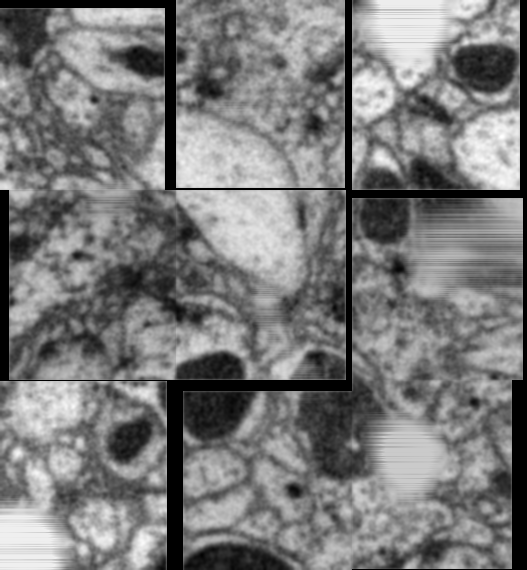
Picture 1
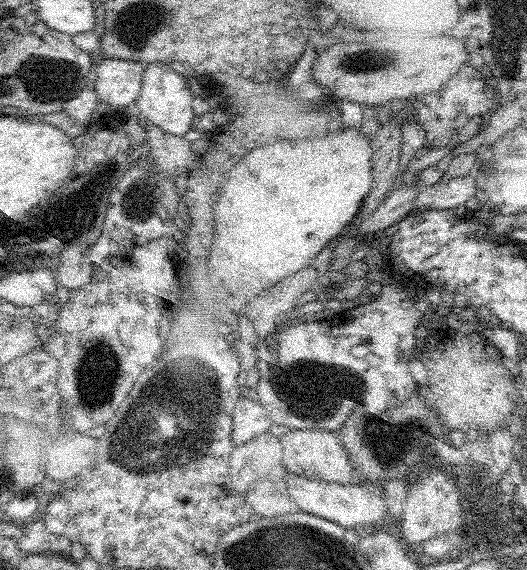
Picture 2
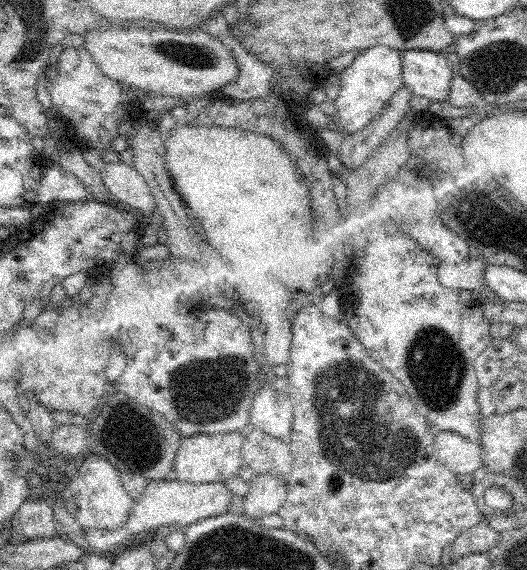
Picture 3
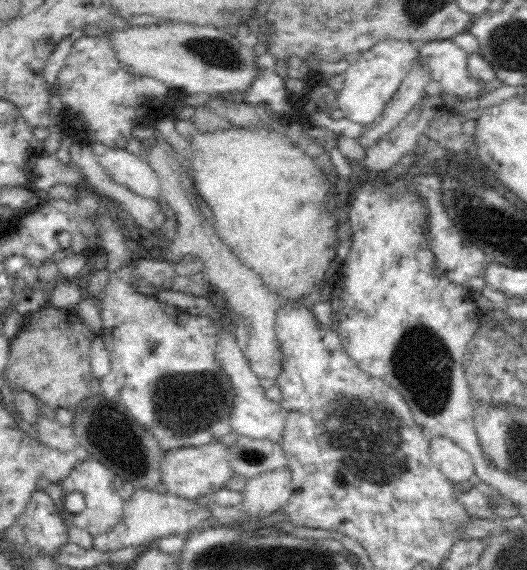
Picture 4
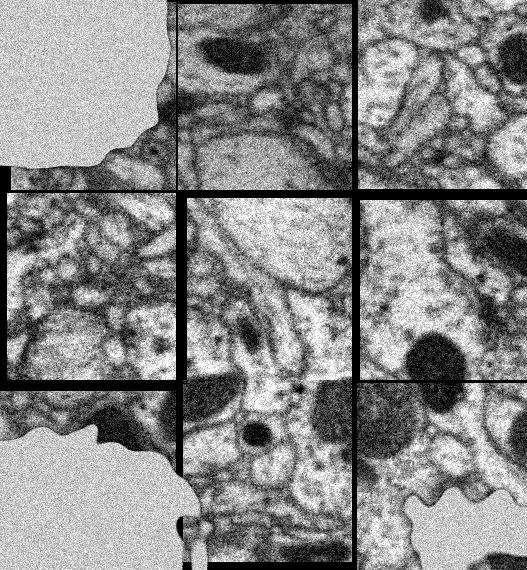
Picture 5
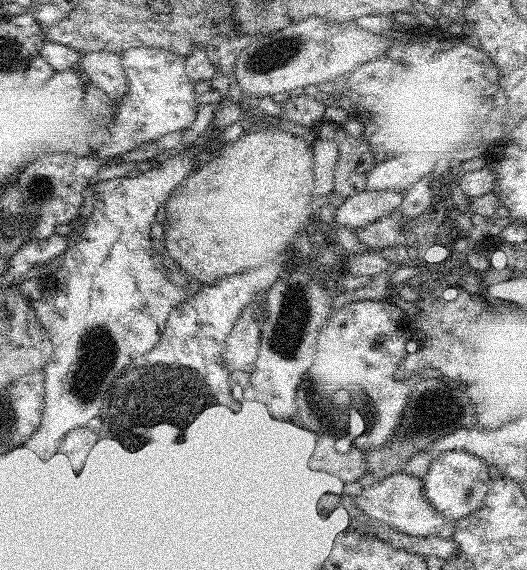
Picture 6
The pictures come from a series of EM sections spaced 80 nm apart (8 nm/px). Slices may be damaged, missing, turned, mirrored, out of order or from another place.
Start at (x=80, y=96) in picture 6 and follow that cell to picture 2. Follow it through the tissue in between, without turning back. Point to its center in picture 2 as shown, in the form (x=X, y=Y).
(x=118, y=81)

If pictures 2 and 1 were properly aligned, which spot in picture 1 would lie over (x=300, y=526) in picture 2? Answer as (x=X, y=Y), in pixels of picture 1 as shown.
(x=231, y=542)

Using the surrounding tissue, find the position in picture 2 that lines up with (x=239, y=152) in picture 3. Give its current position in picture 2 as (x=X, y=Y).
(x=290, y=163)

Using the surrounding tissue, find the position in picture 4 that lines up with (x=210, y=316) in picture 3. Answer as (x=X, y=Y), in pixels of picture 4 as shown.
(x=191, y=325)

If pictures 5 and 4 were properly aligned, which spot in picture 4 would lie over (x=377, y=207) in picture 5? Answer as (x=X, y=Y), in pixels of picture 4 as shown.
(x=369, y=186)

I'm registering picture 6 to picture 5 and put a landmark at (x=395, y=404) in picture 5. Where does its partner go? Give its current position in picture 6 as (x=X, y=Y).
(x=132, y=400)

